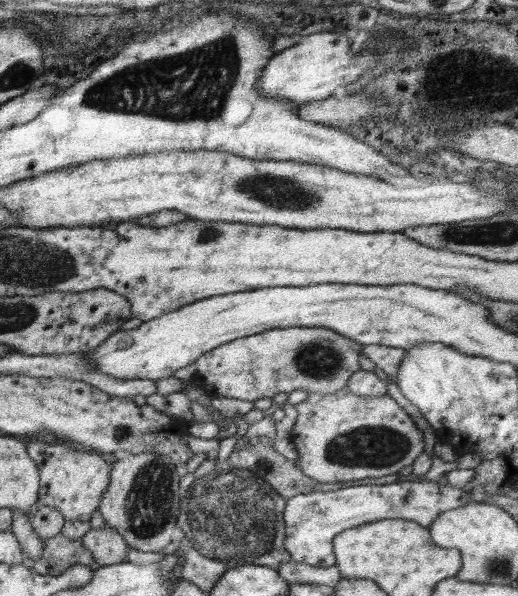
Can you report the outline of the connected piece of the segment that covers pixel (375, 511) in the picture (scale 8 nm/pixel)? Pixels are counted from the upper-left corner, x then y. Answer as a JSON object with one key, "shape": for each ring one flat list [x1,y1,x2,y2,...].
{"shape":[[397,481,391,484,384,484,383,486,353,484,347,488,336,490,335,492,312,492,306,495,294,496,287,500,286,506,284,507,286,531,284,546,290,553,292,561,325,569,336,564,332,543,334,536,338,536,340,532,358,527,360,524,370,524,370,522,390,519,408,520,420,524,424,528,428,528,442,512,463,507,469,502,470,495,468,492,448,485,439,486,436,482,432,481]]}

